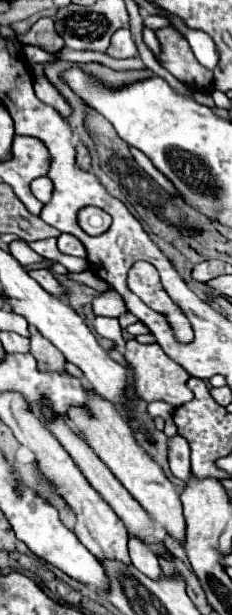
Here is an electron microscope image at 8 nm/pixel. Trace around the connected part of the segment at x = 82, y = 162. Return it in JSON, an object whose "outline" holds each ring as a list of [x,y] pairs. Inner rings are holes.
{"outline":[[[82,143],[76,145],[76,165],[82,171],[90,171],[90,155],[88,155],[88,149]]]}

